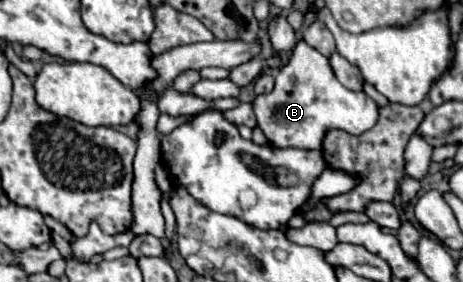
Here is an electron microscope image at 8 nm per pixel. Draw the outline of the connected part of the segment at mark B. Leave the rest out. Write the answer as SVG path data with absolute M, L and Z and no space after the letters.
M300 40L290 60L280 68L272 92L256 96L254 112L258 118L258 128L264 132L268 142L276 148L304 148L320 150L322 138L330 129L341 129L351 135L361 135L370 130L378 120L376 102L364 92L352 92L344 88L334 76L330 62L318 50L310 48Z

